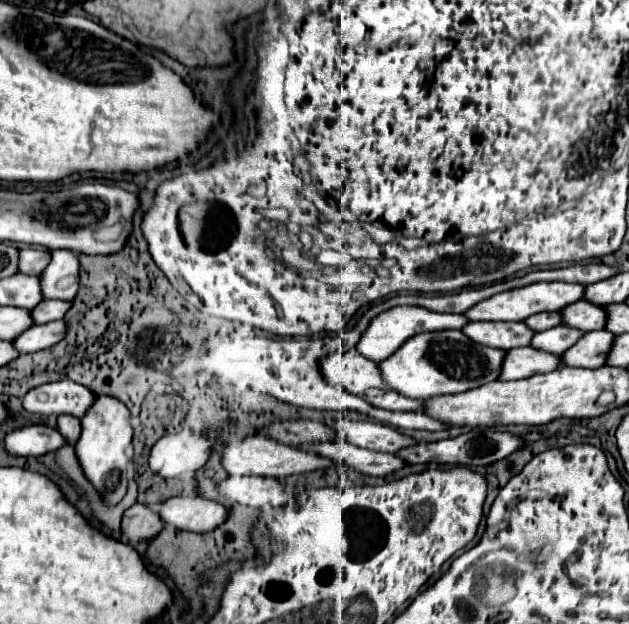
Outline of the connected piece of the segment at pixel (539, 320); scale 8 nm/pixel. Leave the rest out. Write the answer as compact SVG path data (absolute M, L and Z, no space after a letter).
M539 313L535 317L529 317L525 323L531 325L531 329L535 331L545 331L545 329L551 329L551 327L557 327L561 325L561 313Z

